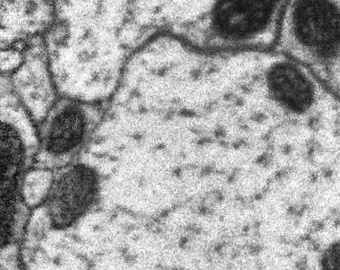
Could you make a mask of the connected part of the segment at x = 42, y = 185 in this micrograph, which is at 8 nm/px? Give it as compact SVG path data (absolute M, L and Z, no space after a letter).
M36 165L23 175L21 196L29 208L38 207L51 193L52 183L55 183L55 172Z

